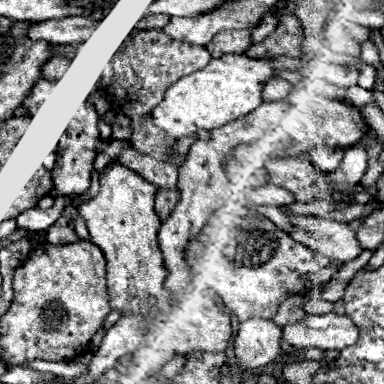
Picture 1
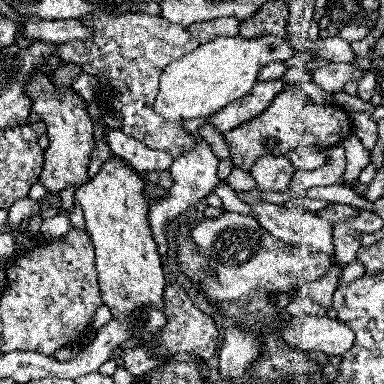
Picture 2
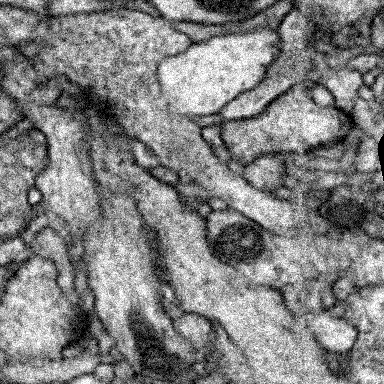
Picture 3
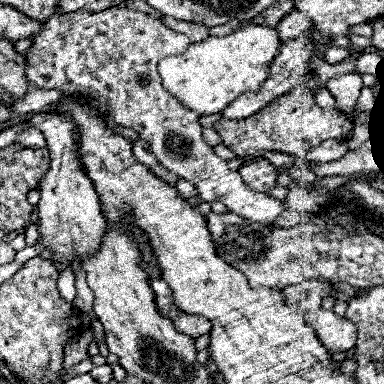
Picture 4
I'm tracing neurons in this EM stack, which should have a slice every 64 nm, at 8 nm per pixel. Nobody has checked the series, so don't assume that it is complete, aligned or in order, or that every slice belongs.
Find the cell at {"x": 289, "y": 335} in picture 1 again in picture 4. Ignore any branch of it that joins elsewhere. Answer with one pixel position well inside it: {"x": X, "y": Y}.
{"x": 337, "y": 333}

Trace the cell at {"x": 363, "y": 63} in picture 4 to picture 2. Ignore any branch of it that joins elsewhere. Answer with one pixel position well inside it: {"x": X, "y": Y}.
{"x": 334, "y": 49}

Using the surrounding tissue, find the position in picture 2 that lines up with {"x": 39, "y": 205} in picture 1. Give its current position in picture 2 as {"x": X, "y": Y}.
{"x": 34, "y": 191}

